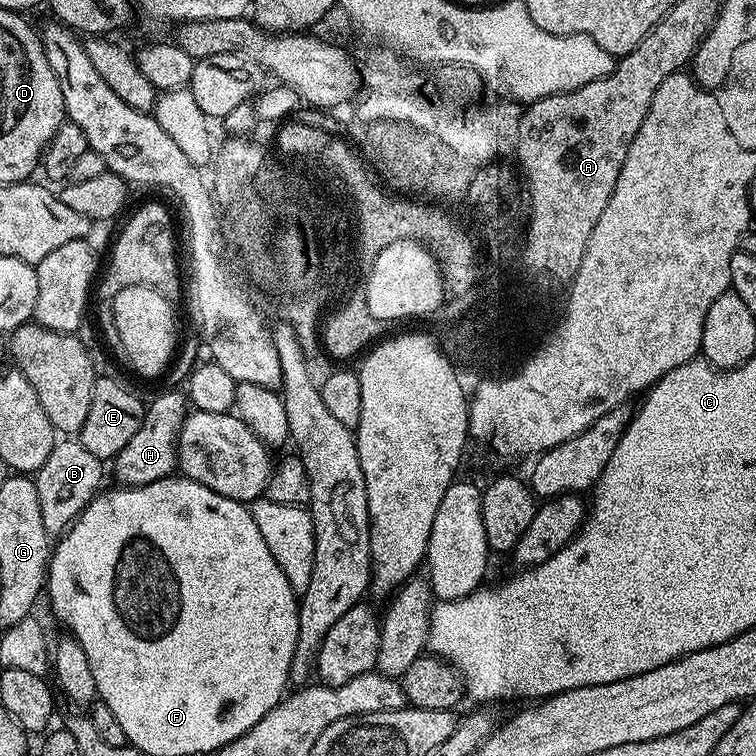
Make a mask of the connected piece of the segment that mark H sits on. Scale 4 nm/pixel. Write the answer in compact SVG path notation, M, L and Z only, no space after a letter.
M183 391L164 392L151 405L147 405L144 420L138 434L122 446L122 450L110 461L110 472L116 475L115 483L125 488L146 486L150 482L165 480L177 471L176 437L180 435L180 424L186 415L186 396Z

